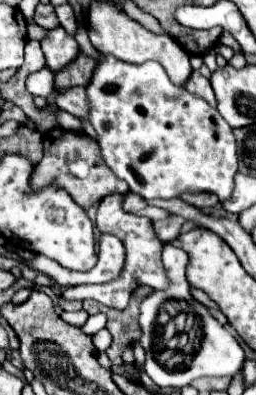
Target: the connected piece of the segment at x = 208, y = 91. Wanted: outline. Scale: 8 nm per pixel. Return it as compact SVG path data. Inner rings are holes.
M193 71L193 73L191 73L191 77L189 77L187 83L185 83L185 89L187 89L187 91L193 91L193 93L197 93L197 95L201 95L211 107L217 105L209 79L205 79L199 71Z

